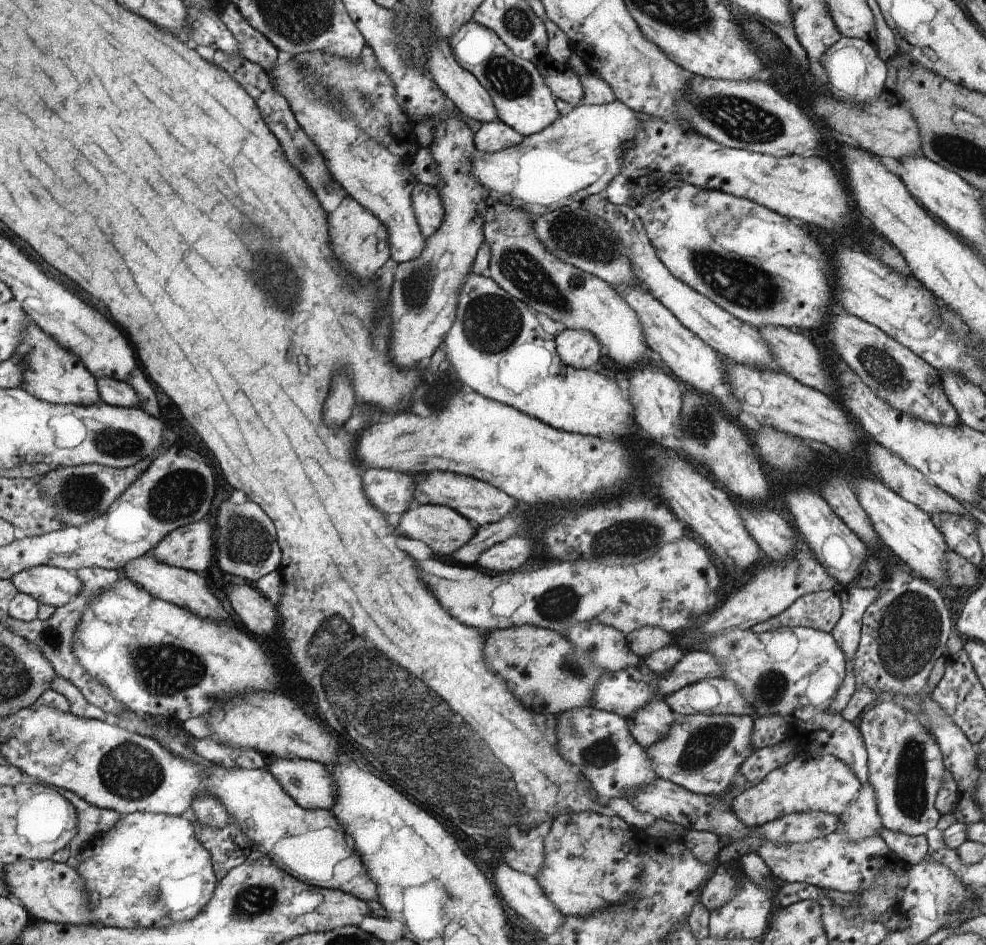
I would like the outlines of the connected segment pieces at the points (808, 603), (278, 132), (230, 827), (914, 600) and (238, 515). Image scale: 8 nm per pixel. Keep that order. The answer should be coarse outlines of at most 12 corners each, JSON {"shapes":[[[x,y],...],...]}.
{"shapes":[[[818,591],[795,600],[784,613],[751,628],[781,626],[833,632],[841,615],[838,592]],[[216,49],[214,63],[254,98],[286,158],[314,188],[320,148],[259,64]],[[192,808],[198,842],[213,855],[222,880],[257,850],[230,818],[222,828],[201,823]],[[891,564],[865,610],[857,688],[928,689],[952,618]],[[254,502],[216,511],[215,560],[254,584],[280,566]]]}

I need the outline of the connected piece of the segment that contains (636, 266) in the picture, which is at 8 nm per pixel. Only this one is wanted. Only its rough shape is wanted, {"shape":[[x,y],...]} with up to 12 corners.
{"shape":[[601,193],[577,205],[625,245],[650,294],[722,357],[779,370],[757,327],[670,272],[644,223]]}

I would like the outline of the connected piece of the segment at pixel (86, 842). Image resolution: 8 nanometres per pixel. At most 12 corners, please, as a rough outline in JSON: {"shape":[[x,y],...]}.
{"shape":[[60,791],[77,809],[78,832],[66,862],[75,868],[81,850],[108,832],[122,815]]}

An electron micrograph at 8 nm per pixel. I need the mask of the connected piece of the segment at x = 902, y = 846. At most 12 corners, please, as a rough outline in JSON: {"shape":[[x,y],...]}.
{"shape":[[883,828],[888,850],[906,867],[928,857],[927,838]]}

